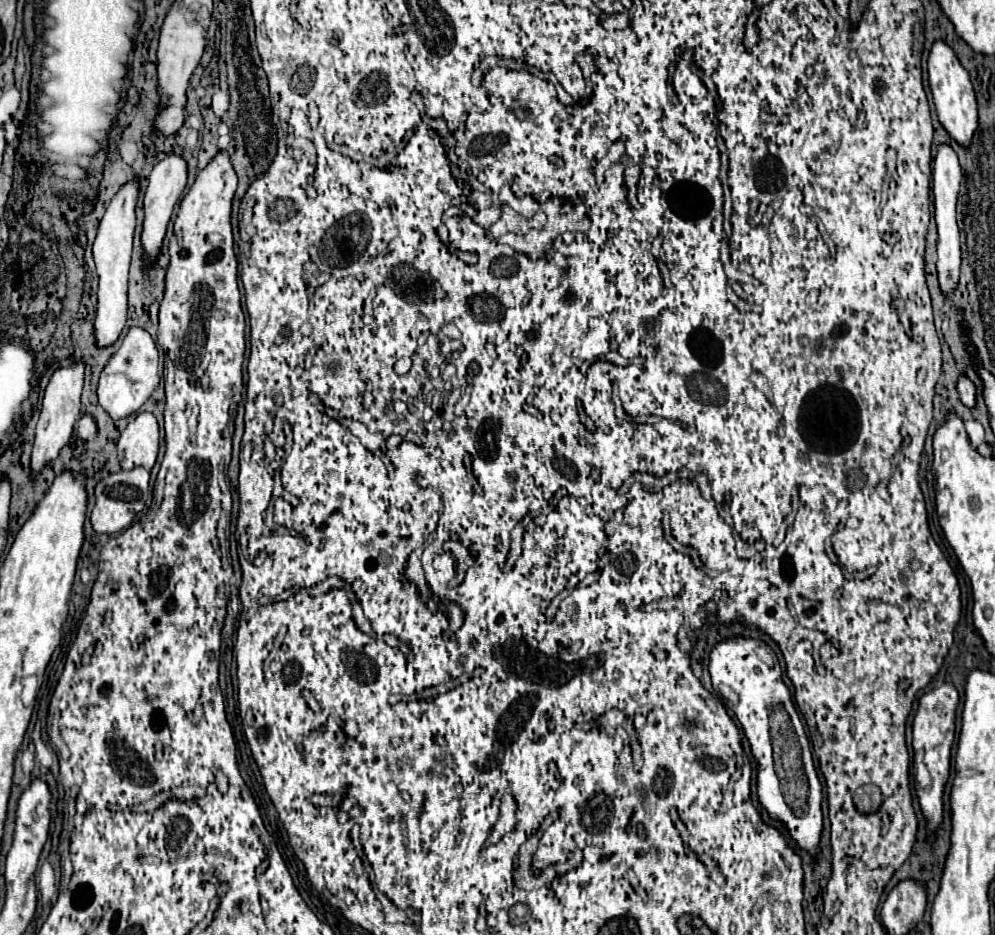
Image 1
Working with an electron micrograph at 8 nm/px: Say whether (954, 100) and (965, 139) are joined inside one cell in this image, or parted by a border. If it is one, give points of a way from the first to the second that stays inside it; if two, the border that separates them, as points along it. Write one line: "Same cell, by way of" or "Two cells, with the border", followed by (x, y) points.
Same cell, by way of (960, 120)

